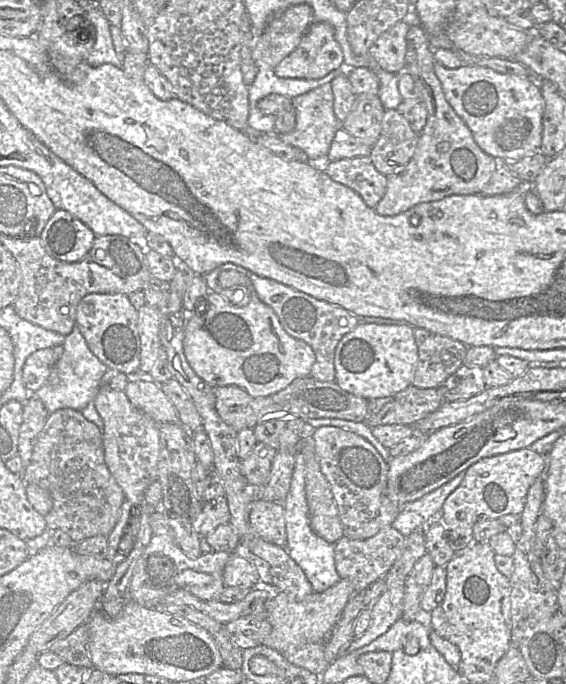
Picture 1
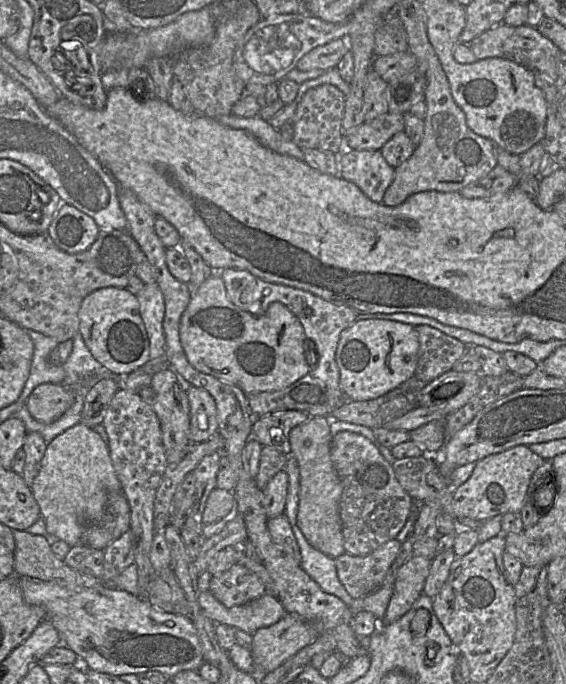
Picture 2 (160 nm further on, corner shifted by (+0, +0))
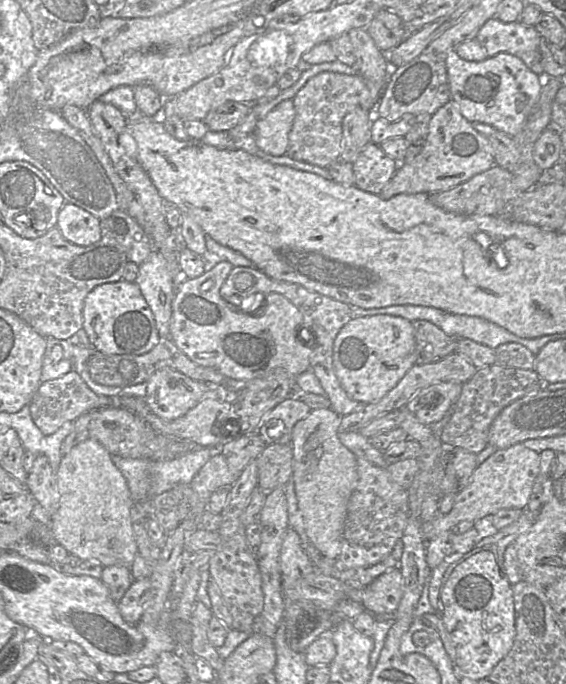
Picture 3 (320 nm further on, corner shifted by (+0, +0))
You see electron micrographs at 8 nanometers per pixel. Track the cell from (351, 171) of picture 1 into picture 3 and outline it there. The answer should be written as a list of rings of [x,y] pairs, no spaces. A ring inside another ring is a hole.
[[[369,143],[359,153],[352,166],[354,185],[378,195],[397,171],[399,162],[389,157],[379,145]]]

